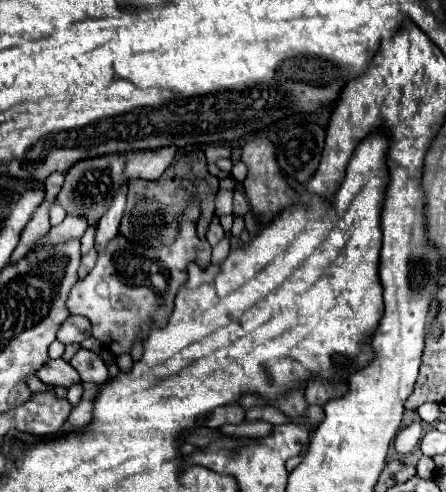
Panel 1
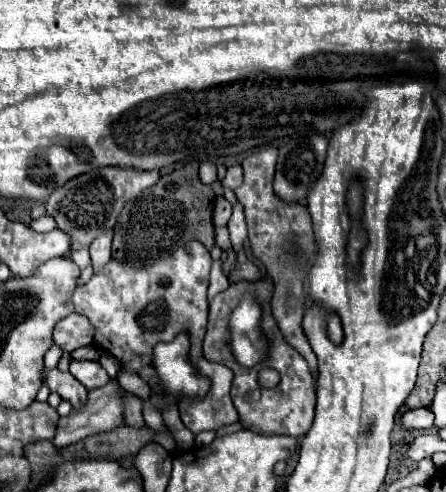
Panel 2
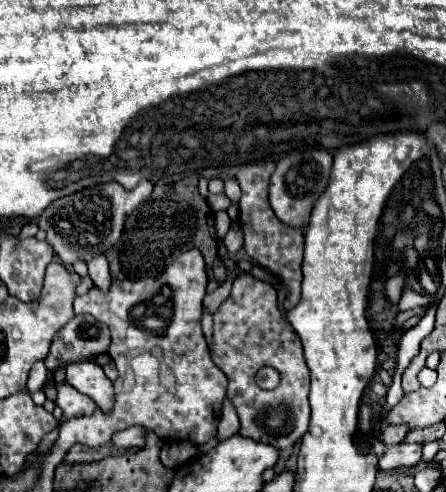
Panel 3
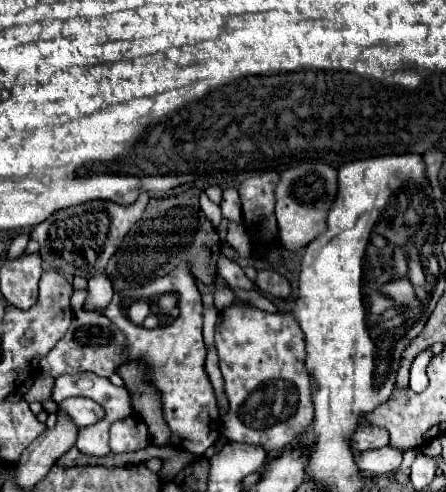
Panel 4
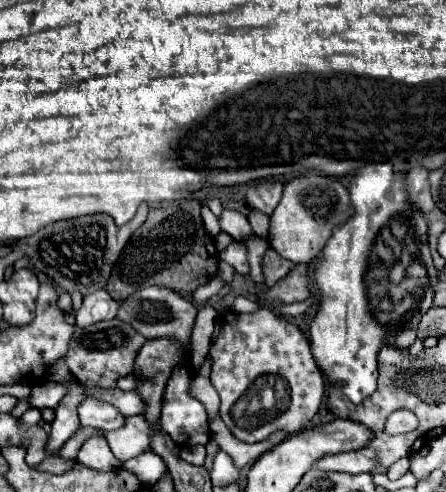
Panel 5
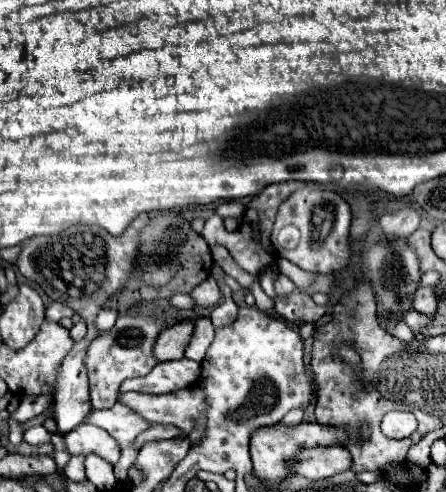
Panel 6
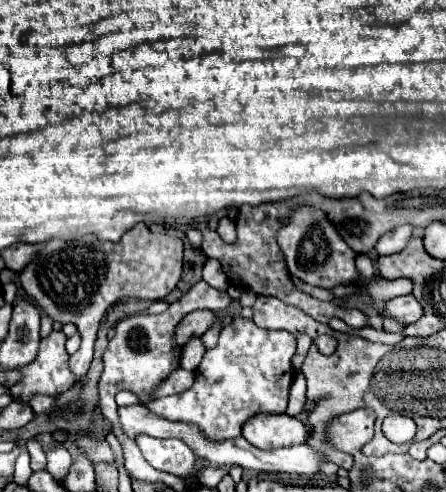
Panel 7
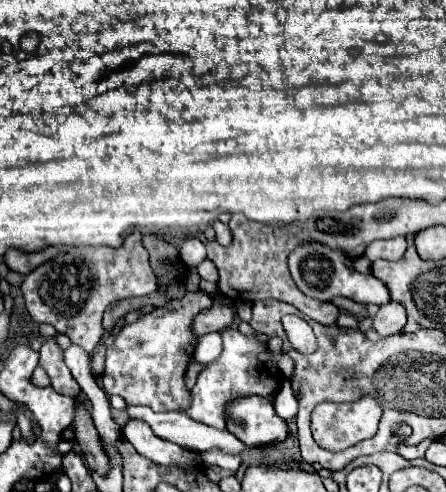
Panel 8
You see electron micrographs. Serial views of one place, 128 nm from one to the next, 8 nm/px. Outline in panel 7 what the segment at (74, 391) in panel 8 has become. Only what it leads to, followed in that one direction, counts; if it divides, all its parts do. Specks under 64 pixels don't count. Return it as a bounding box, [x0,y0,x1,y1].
[10,330,74,402]

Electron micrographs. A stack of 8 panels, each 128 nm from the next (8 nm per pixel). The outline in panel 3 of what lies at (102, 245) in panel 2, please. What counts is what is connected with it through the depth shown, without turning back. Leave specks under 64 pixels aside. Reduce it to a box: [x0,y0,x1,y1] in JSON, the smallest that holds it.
[88,254,110,290]

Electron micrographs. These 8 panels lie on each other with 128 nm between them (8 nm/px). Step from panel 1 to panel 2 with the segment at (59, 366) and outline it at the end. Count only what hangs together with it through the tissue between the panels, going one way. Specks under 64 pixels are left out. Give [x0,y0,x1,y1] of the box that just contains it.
[44,368,88,408]

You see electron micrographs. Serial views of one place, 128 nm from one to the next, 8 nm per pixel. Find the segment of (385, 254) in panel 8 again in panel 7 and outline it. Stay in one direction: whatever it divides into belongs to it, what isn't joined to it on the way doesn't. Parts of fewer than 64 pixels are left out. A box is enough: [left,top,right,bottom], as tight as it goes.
[376,224,412,254]

